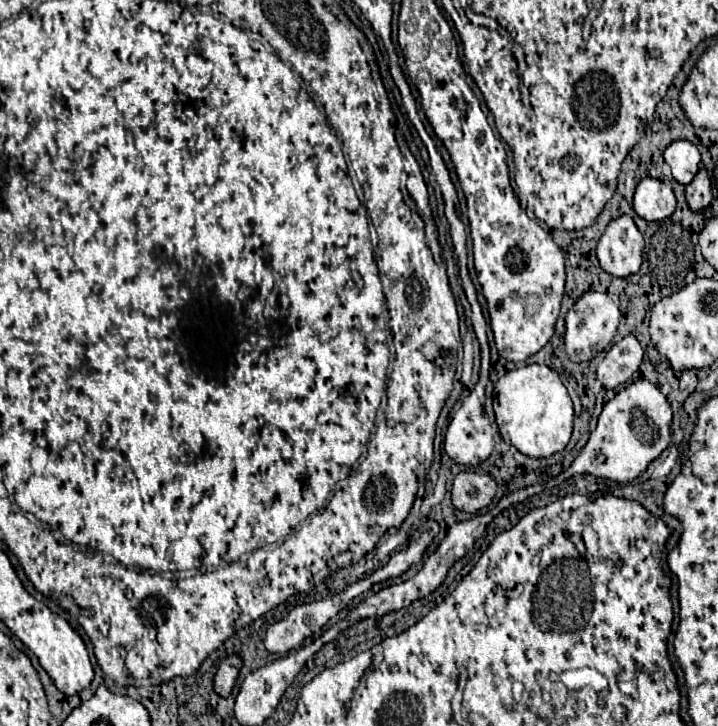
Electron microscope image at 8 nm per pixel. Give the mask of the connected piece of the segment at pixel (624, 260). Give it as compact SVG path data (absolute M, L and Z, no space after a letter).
M630 216L614 218L596 246L598 262L604 272L626 278L640 270L644 252L644 238Z

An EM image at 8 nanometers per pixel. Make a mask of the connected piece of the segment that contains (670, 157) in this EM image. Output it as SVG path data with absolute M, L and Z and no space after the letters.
M676 140L664 150L664 160L680 184L690 184L700 168L700 152L688 140Z

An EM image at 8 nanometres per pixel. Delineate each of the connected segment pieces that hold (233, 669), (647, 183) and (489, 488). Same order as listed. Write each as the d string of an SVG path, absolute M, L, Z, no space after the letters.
M228 656L222 664L220 664L220 668L218 668L218 672L216 672L216 676L214 676L214 690L220 694L220 696L230 696L230 692L232 692L232 688L234 688L234 684L236 684L236 678L238 678L238 672L240 672L240 668L242 668L242 658L240 656Z
M642 178L634 192L634 212L646 222L660 222L676 208L674 192L668 184L656 178Z
M460 472L454 478L452 504L462 512L478 512L488 508L496 494L496 482L488 474Z

